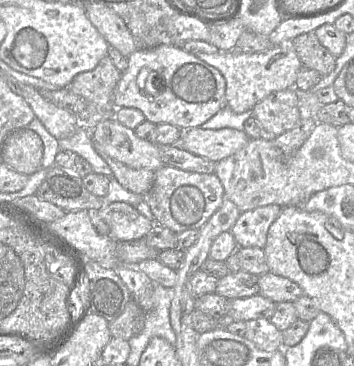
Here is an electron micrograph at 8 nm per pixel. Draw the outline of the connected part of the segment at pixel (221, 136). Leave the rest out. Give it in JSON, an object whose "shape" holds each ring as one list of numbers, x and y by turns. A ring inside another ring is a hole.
{"shape":[[194,127,182,135,182,148,212,162,219,162,242,149,249,141,244,130]]}

